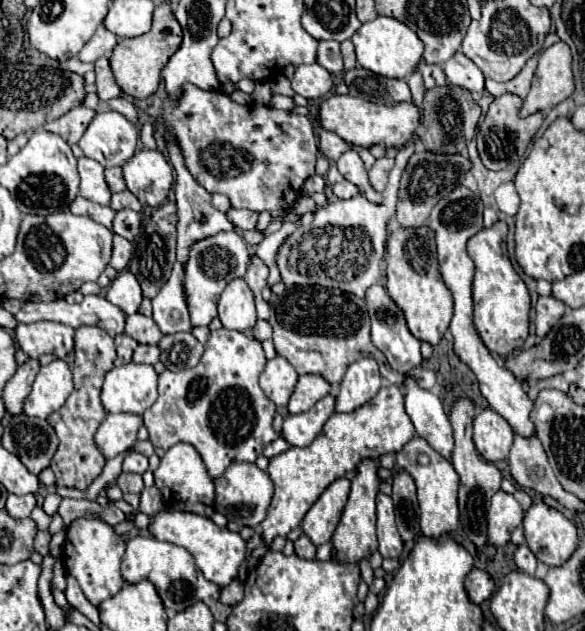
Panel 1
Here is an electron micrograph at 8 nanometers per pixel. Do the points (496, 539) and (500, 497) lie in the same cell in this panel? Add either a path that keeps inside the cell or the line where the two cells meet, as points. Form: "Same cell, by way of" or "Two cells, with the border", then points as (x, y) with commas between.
Same cell, by way of (491, 516)

